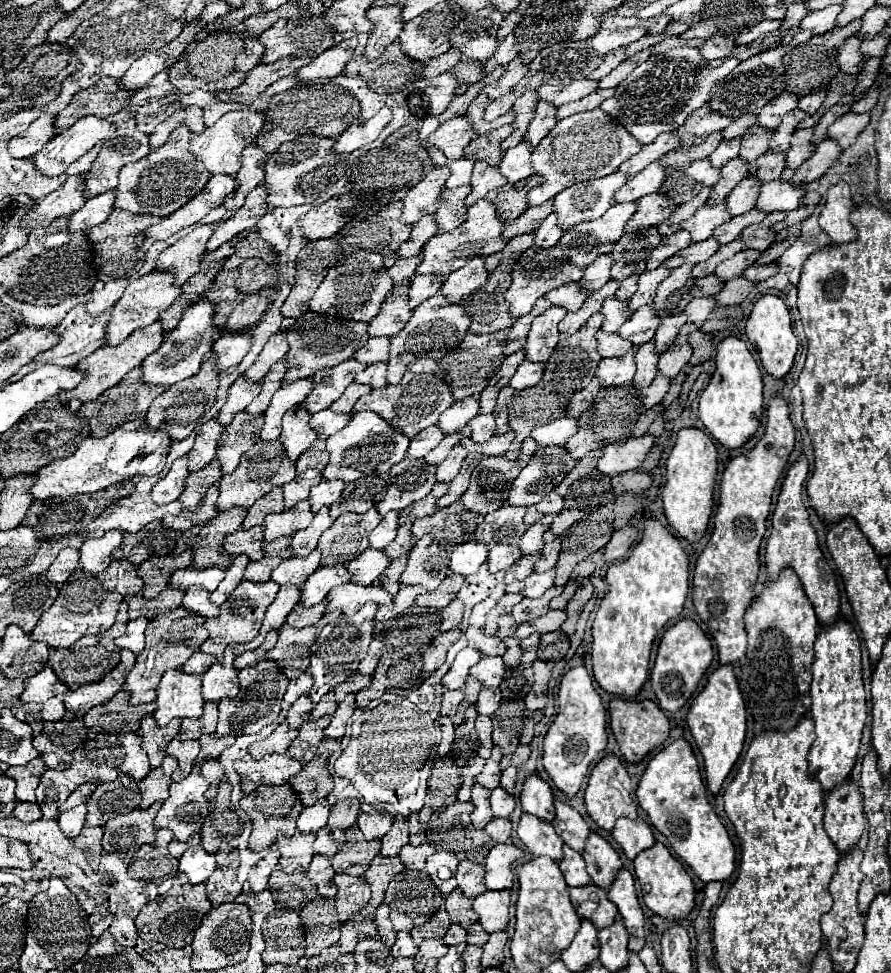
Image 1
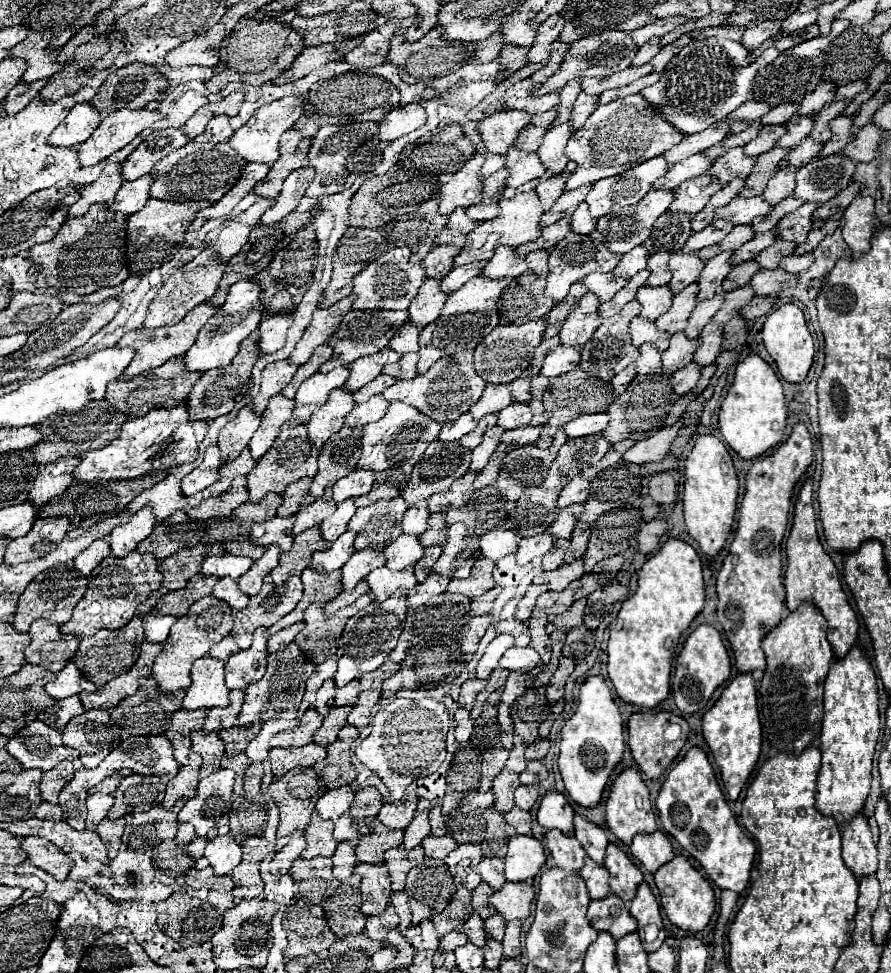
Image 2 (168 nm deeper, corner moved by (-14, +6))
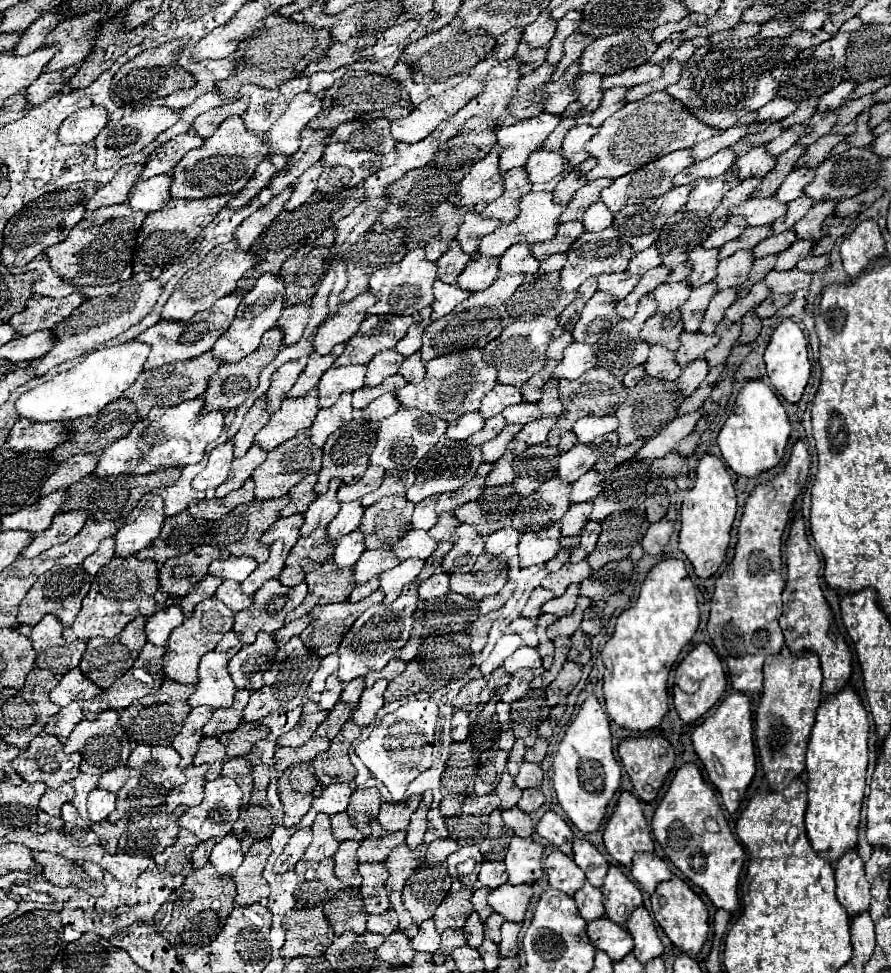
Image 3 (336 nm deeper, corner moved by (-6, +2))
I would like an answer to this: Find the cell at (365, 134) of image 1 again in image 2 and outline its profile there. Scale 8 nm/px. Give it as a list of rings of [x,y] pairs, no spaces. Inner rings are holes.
[[[404,105],[400,109],[394,109],[384,117],[380,123],[380,139],[382,141],[394,141],[410,131],[422,127],[426,123],[426,111],[422,105]]]

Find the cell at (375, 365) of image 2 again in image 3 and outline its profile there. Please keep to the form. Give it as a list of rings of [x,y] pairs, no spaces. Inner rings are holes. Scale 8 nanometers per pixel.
[[[388,349],[388,351],[380,351],[376,353],[376,357],[372,357],[372,361],[366,365],[368,371],[366,371],[366,385],[368,387],[374,387],[378,385],[380,381],[384,381],[386,377],[394,375],[398,371],[398,365],[404,361],[404,357],[394,351],[394,349]]]

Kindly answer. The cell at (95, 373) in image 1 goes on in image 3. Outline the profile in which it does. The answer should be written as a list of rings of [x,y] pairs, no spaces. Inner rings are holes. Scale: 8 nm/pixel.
[[[226,295],[226,297],[218,299],[212,305],[212,309],[196,313],[192,317],[192,321],[182,321],[182,323],[178,323],[178,321],[158,321],[156,325],[152,325],[144,333],[140,333],[136,339],[150,345],[150,355],[148,355],[148,361],[144,363],[144,369],[156,369],[160,365],[192,359],[192,357],[198,357],[202,353],[210,351],[214,341],[230,327],[230,321],[234,319],[234,313],[236,313],[236,307],[238,307],[240,301],[242,301],[242,297]]]

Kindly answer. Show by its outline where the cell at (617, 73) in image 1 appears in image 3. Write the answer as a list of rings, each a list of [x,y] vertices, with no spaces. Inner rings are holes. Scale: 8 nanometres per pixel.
[[[694,37],[694,39],[690,39],[690,41],[684,41],[668,59],[666,59],[666,63],[668,61],[686,61],[692,53],[694,53],[694,49],[696,47],[700,47],[700,45],[704,45],[704,43],[708,43],[708,39],[706,37]]]

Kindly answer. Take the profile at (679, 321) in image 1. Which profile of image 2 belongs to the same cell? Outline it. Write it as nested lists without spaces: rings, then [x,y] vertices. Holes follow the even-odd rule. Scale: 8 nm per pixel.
[[[724,293],[712,297],[712,299],[708,299],[708,301],[698,301],[696,313],[692,313],[692,321],[688,323],[688,329],[686,329],[688,337],[698,339],[700,333],[702,333],[702,329],[704,329],[704,325],[712,321],[712,317],[716,315],[716,311],[720,309],[722,303],[724,303]]]

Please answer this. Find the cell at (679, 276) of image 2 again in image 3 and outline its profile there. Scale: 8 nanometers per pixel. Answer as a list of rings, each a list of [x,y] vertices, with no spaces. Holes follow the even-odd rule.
[[[696,247],[692,253],[688,253],[686,261],[692,271],[686,277],[686,283],[690,287],[700,287],[704,283],[710,283],[716,277],[716,265],[718,265],[718,249],[702,249]]]

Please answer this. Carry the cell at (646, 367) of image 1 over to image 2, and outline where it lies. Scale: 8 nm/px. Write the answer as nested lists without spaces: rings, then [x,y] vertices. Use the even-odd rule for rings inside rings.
[[[684,331],[674,333],[670,339],[670,347],[662,353],[662,363],[664,363],[664,373],[674,373],[682,369],[684,365],[692,363],[692,357],[698,349],[698,341],[686,337]]]

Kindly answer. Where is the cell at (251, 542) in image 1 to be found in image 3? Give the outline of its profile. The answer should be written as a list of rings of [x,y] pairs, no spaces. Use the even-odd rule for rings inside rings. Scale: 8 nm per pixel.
[[[290,515],[290,517],[280,517],[276,523],[272,523],[260,537],[260,543],[272,545],[274,541],[284,541],[284,553],[290,553],[298,539],[298,529],[304,523],[302,515]]]

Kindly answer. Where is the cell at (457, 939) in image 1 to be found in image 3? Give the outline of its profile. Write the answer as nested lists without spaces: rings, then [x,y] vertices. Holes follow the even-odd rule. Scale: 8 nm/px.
[[[472,913],[468,919],[466,919],[466,925],[462,927],[462,933],[468,941],[468,947],[474,947],[478,949],[484,941],[484,927],[482,927],[482,921],[476,913]]]

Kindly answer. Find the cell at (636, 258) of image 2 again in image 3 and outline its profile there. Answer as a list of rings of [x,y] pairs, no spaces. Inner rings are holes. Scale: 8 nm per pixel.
[[[648,247],[648,249],[644,249],[644,251],[640,251],[640,253],[636,253],[634,257],[632,257],[632,261],[628,263],[628,269],[626,269],[626,273],[636,273],[636,275],[642,275],[642,273],[646,273],[648,269],[652,269],[652,267],[658,267],[662,264],[661,254],[659,252],[658,247]]]

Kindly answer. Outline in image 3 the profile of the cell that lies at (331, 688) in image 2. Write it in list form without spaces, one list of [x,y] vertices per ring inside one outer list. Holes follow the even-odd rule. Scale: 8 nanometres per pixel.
[[[330,675],[330,677],[328,677],[328,681],[326,681],[326,689],[324,689],[324,693],[320,695],[322,699],[318,701],[320,709],[330,711],[330,709],[338,703],[342,689],[344,689],[344,683],[342,683],[342,681],[338,681],[338,677],[336,677],[336,675]]]

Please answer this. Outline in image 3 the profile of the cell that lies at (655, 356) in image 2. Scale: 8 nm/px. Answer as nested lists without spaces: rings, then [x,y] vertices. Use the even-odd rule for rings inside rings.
[[[660,345],[650,347],[644,369],[646,369],[648,377],[658,377],[664,381],[676,381],[678,375],[682,373],[682,367],[676,365],[676,361],[674,361],[674,353]]]

